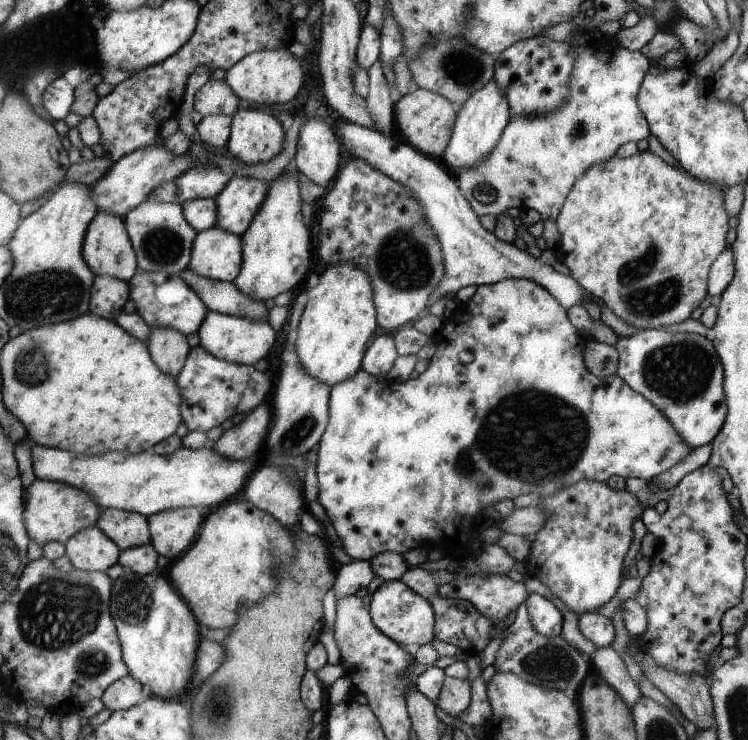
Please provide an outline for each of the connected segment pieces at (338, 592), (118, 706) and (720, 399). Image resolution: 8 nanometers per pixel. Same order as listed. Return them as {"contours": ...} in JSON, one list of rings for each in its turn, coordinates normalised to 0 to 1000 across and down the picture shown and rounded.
{"contours":[[[[472,757],[448,770],[444,791],[447,812],[472,804],[479,796],[488,795],[500,780],[495,764],[488,757]]],[[[174,912],[152,920],[135,938],[134,949],[146,961],[162,961],[189,949],[189,924]]],[[[854,445],[820,465],[826,480],[822,507],[861,535],[929,607],[952,596],[972,562],[967,497],[948,455],[898,445]]]]}

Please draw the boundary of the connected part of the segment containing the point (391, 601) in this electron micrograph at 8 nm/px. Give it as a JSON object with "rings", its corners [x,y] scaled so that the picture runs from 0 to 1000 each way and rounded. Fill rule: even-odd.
{"rings":[[[532,782],[513,785],[496,803],[491,819],[501,849],[532,870],[541,873],[547,870],[568,872],[582,862],[583,835],[576,816]]]}

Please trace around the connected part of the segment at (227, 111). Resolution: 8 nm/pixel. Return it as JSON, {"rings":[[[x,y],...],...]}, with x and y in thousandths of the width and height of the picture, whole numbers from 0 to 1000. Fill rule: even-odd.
{"rings":[[[277,105],[259,128],[259,149],[275,155],[311,157],[318,146],[318,134],[299,108]]]}

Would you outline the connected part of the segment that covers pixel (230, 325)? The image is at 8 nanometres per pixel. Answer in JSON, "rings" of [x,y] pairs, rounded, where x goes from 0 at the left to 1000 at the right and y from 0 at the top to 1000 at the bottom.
{"rings":[[[279,420],[273,436],[262,447],[266,466],[286,484],[320,493],[340,493],[357,480],[368,459],[368,447],[354,431],[333,431]]]}

